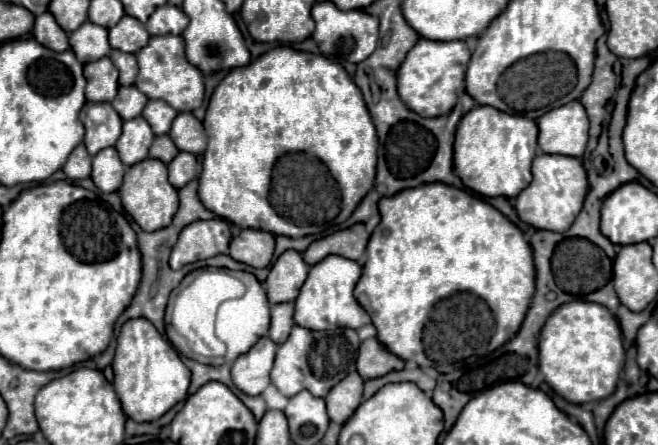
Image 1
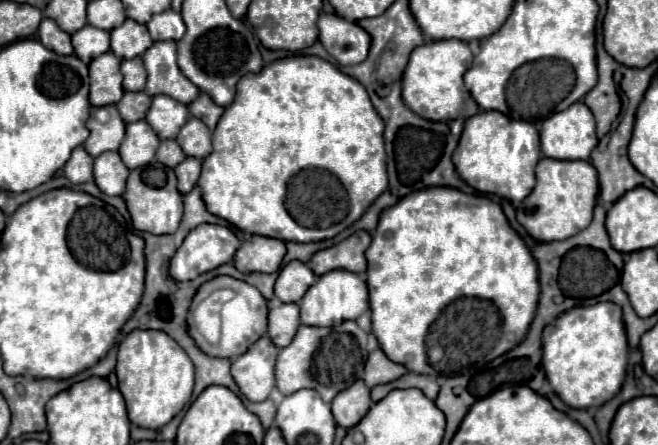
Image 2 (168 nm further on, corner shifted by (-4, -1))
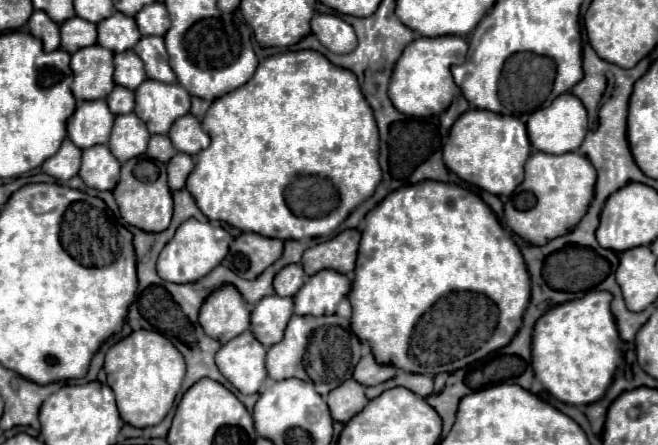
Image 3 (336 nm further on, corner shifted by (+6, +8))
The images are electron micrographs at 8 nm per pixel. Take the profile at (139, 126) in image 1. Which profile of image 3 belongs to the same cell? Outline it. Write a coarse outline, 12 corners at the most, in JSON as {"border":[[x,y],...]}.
{"border":[[136,114],[116,116],[108,148],[120,162],[146,152]]}

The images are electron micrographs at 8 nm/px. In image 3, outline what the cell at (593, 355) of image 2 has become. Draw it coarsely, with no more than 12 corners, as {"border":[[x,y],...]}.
{"border":[[608,292],[550,308],[532,370],[566,404],[604,398],[620,336]]}

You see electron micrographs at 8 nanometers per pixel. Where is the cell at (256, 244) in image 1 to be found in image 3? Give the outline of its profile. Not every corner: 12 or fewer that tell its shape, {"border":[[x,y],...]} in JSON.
{"border":[[240,234],[226,264],[256,280],[284,252],[284,242]]}

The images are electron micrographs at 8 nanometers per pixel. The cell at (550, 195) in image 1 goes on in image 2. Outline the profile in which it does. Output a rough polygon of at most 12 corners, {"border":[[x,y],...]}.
{"border":[[542,157],[518,223],[538,241],[590,225],[588,161]]}

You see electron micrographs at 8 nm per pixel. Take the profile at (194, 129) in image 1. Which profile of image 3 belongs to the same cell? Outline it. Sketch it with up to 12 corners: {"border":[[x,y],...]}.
{"border":[[192,114],[178,118],[168,136],[178,152],[196,156],[210,142]]}

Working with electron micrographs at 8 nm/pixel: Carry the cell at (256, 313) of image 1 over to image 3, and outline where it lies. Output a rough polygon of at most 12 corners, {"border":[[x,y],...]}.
{"border":[[236,288],[204,302],[200,324],[226,344],[248,330],[250,312]]}

